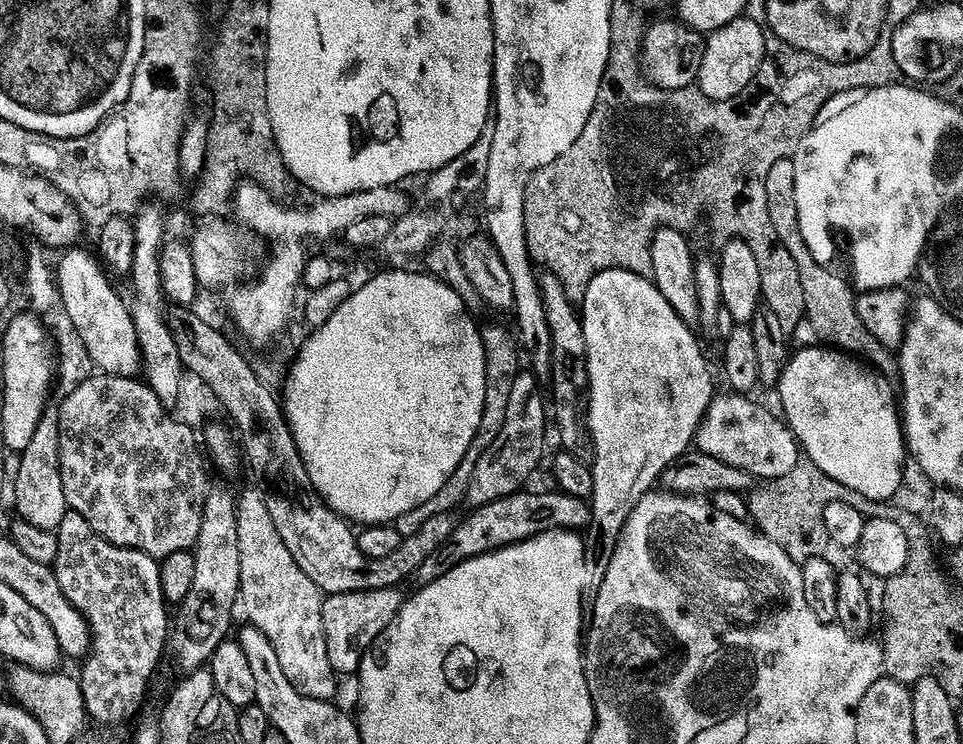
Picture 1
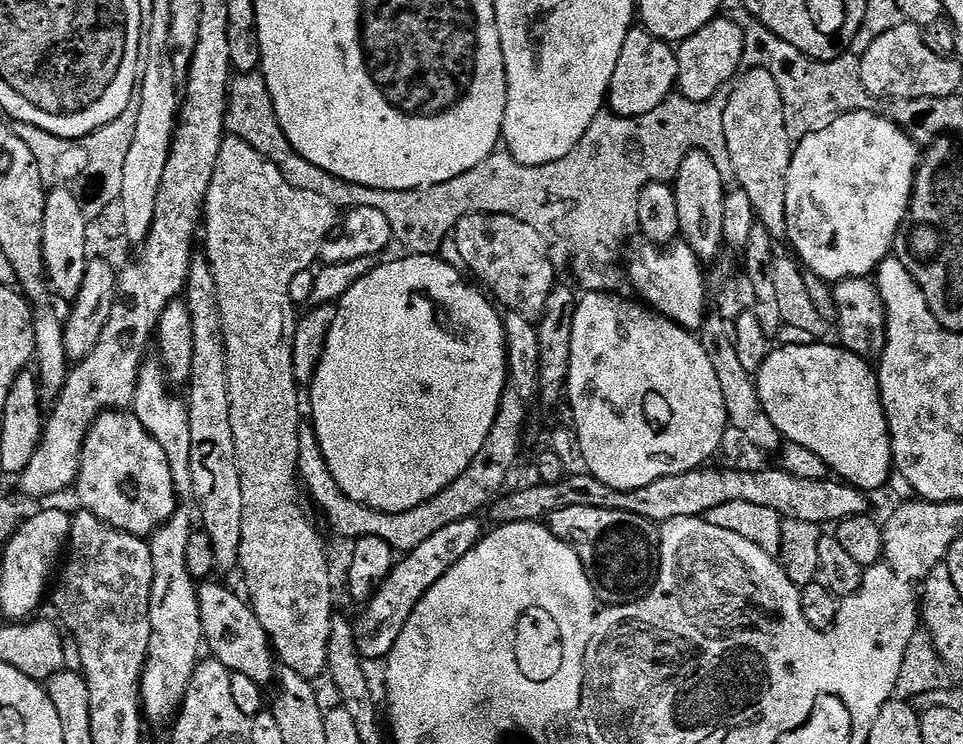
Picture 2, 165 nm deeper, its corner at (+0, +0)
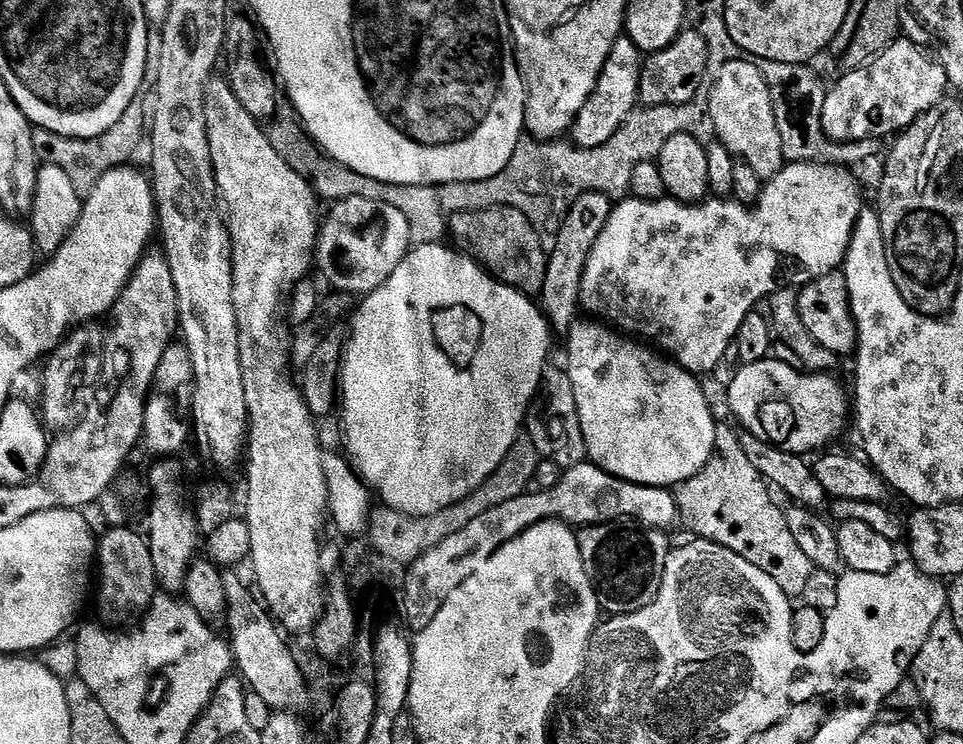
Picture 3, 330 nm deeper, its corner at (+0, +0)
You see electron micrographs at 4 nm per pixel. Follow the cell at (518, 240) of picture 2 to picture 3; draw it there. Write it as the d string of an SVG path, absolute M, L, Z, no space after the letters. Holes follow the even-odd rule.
M510 207L460 212L451 217L449 224L459 249L478 261L489 275L525 295L539 295L548 269L547 251L540 242L539 231L522 212Z

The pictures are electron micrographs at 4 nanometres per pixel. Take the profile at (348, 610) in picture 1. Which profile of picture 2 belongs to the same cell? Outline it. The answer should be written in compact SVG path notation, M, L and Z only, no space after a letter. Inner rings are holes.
M473 518L454 522L450 526L438 530L438 534L434 534L434 538L426 538L426 542L422 542L422 546L407 553L393 567L382 586L372 596L372 599L367 601L362 618L357 619L354 624L356 649L363 659L376 658L380 654L386 656L391 652L393 642L405 628L416 603L450 571L453 564L457 564L481 540L482 531L480 532L478 521L479 519Z

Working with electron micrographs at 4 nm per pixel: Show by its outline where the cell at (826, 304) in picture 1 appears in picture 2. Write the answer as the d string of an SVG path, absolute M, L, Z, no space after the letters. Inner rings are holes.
M761 68L746 72L735 81L736 89L732 96L727 97L728 105L724 111L724 133L732 163L732 176L740 183L737 184L739 191L745 192L750 198L755 219L766 226L773 238L784 238L788 235L786 178L794 144L787 136L782 94L774 78Z

